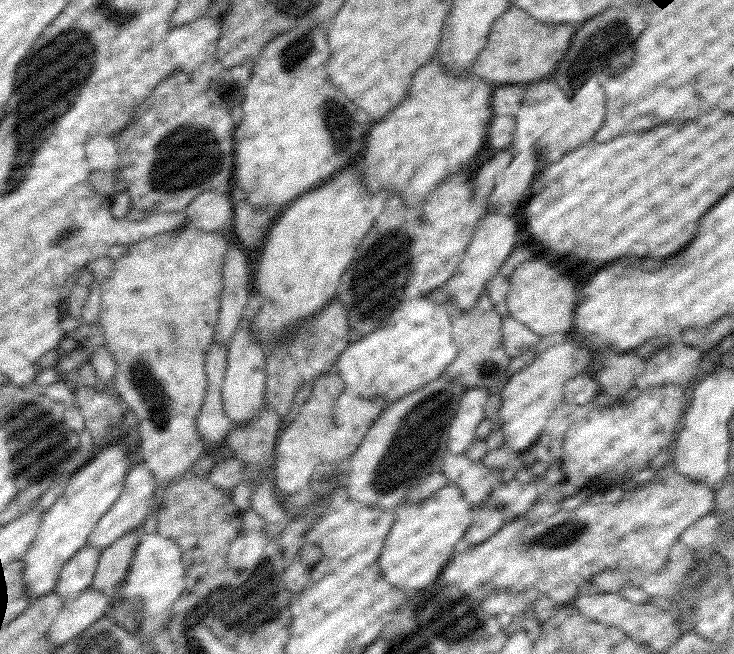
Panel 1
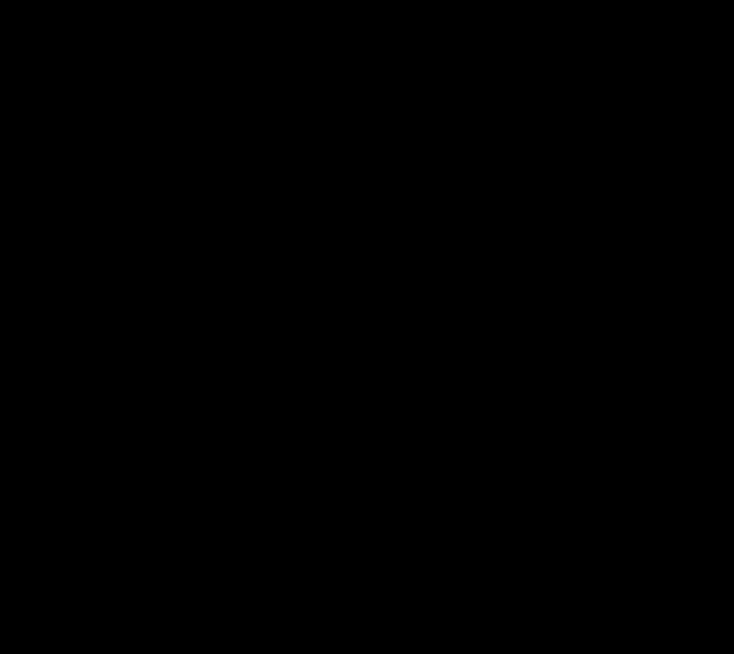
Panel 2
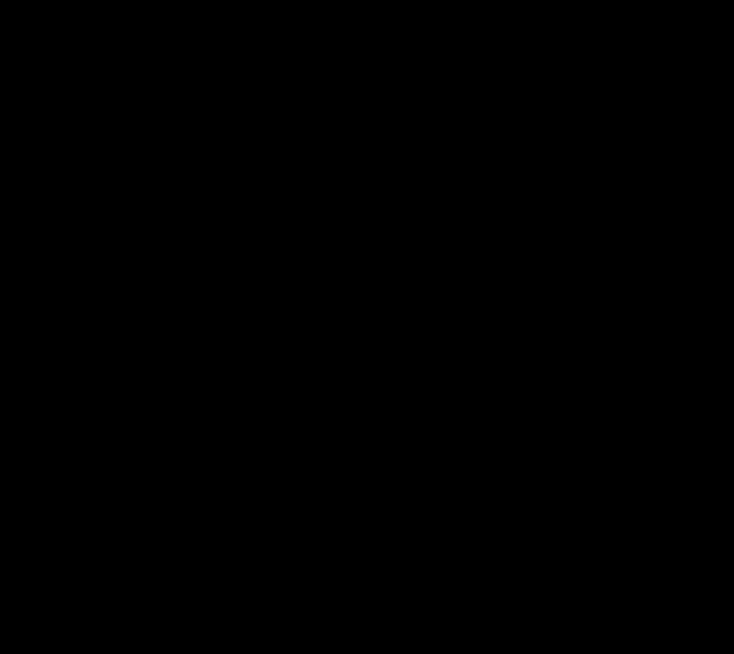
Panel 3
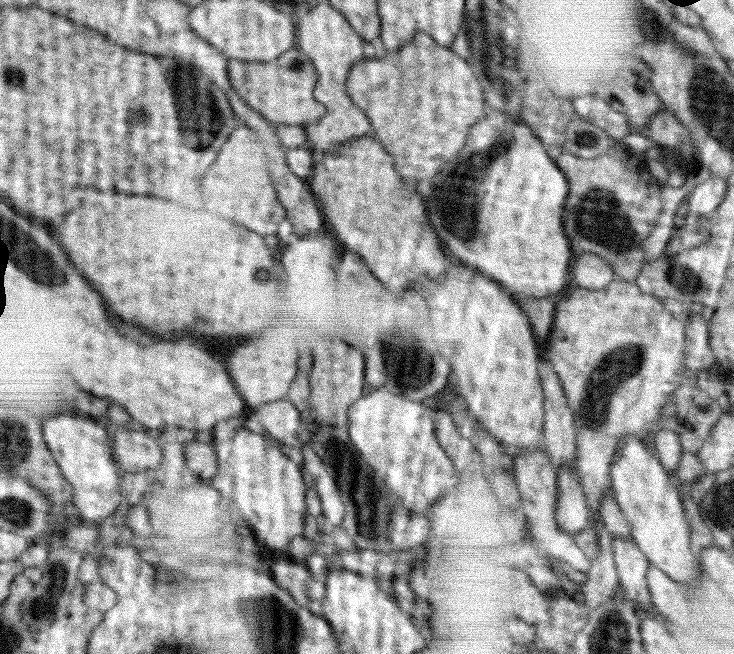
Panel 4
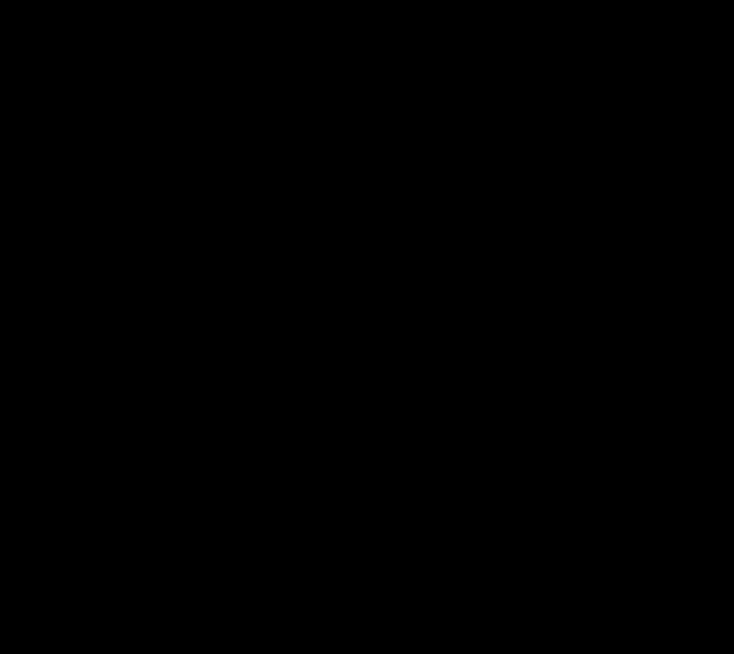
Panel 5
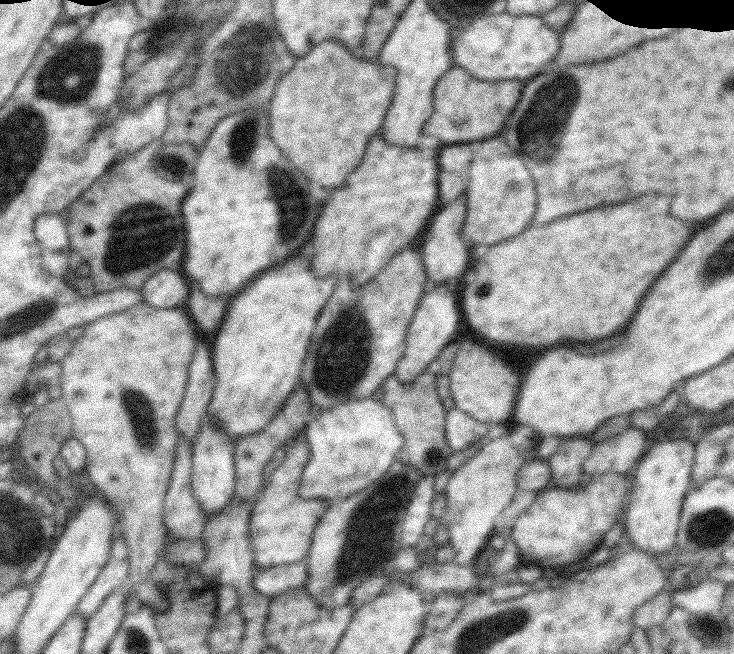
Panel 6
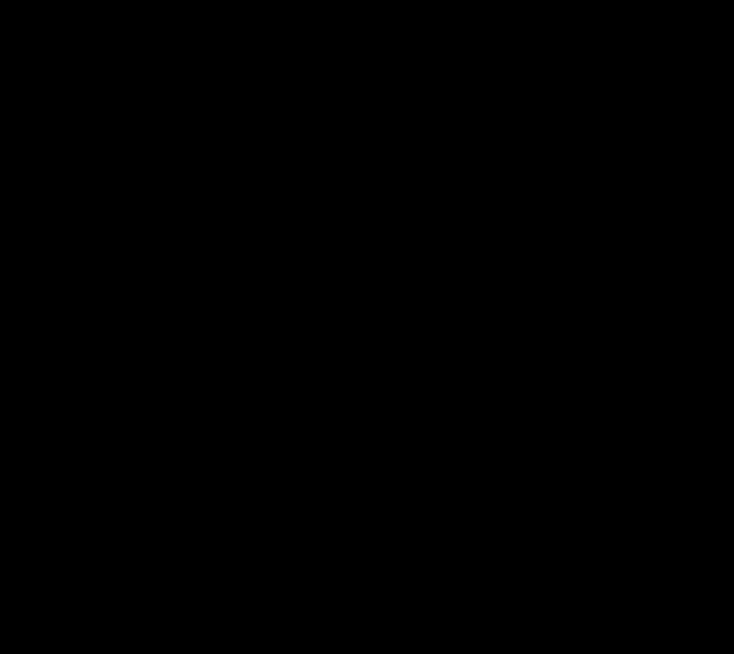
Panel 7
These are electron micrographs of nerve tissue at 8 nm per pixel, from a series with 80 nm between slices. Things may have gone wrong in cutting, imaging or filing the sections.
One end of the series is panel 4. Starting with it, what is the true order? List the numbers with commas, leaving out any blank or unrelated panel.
4, 6, 1

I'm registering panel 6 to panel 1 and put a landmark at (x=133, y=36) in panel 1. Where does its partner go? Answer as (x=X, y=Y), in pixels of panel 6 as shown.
(x=81, y=117)

